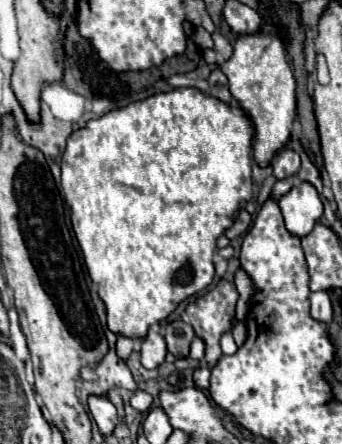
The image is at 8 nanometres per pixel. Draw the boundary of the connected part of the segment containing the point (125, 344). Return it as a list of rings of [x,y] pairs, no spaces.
[[[120,335],[120,337],[118,337],[118,343],[116,343],[116,353],[118,353],[118,357],[122,357],[122,359],[126,361],[132,349],[134,349],[134,339],[132,339],[132,337],[126,337],[126,335]]]

